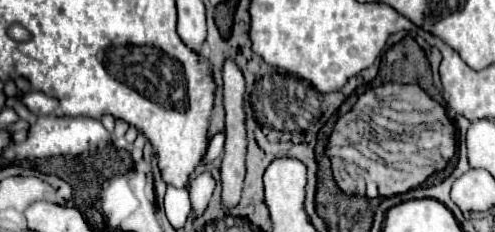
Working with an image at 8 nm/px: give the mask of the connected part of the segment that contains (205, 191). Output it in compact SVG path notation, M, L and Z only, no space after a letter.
M201 172L193 180L193 184L191 184L191 204L193 204L193 212L197 216L203 214L213 190L215 190L215 180L213 180L213 176L209 172Z

